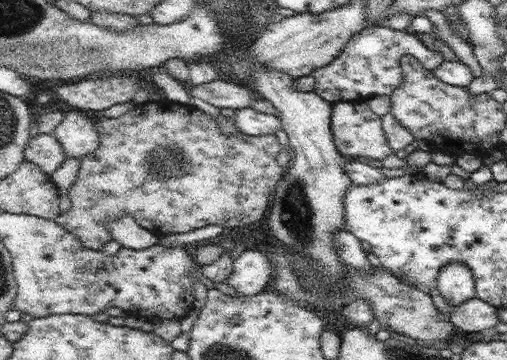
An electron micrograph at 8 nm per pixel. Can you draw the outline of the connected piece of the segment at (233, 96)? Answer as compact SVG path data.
M209 81L209 83L203 83L203 85L195 85L195 87L189 87L189 95L195 97L195 99L201 99L209 105L215 105L215 107L227 107L227 109L245 109L251 105L251 101L257 101L259 95L253 91L253 89L247 89L245 85L239 87L235 83L229 83L229 81Z

